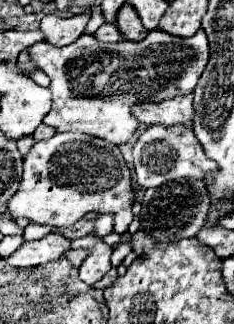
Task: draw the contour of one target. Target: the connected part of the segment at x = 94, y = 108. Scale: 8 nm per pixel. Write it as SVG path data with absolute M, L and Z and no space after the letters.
M149 31L139 43L127 39L115 45L101 43L87 33L65 47L35 43L28 48L29 59L51 79L53 107L43 123L55 131L79 131L123 145L139 129L139 121L131 115L135 103L151 103L161 99L175 99L193 93L209 59L209 45L205 31L197 35L177 37L165 31Z

